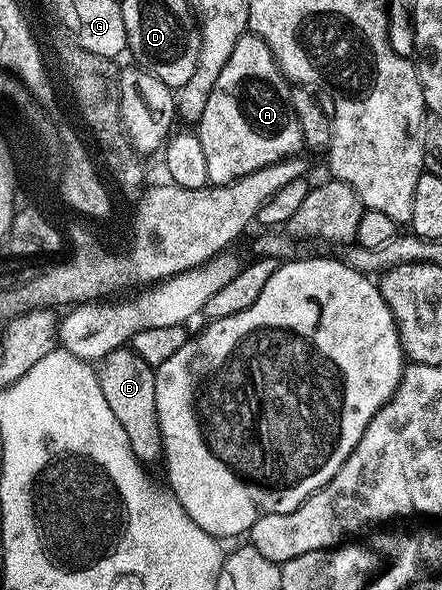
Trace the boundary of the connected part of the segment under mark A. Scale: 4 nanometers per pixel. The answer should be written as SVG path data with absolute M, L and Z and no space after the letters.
M253 33L240 36L196 119L196 134L208 161L211 184L235 183L256 169L264 169L264 165L303 150L302 130L290 100L291 90L266 42Z

